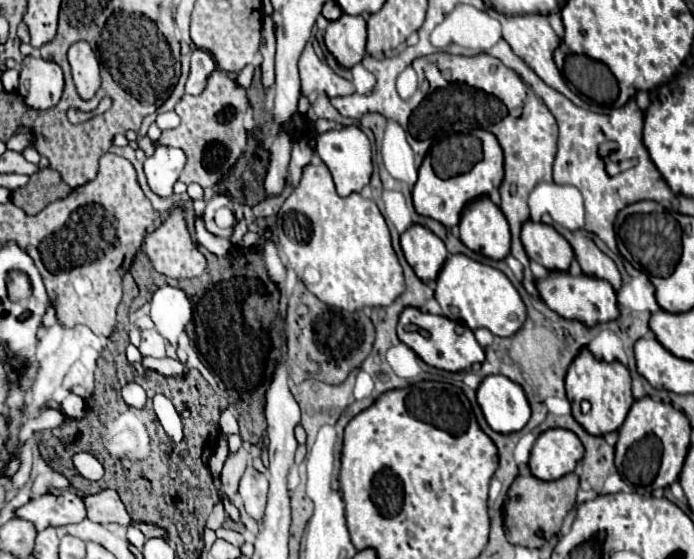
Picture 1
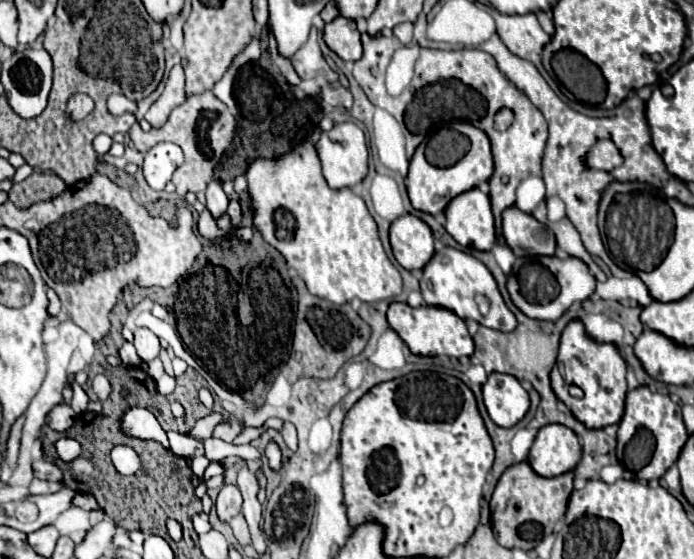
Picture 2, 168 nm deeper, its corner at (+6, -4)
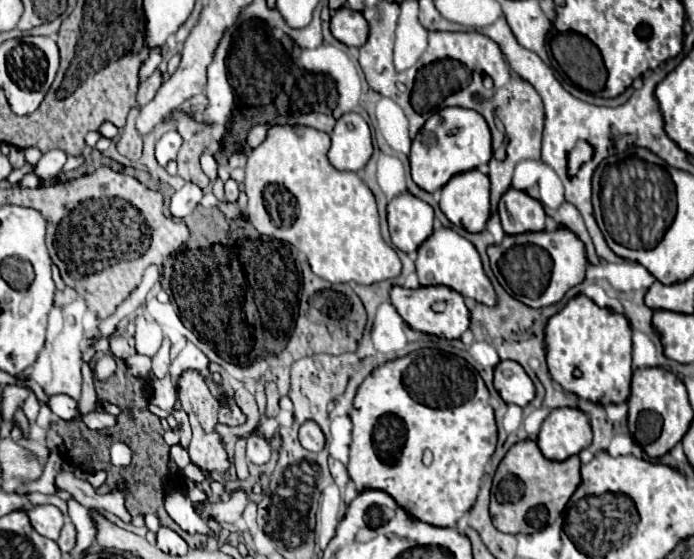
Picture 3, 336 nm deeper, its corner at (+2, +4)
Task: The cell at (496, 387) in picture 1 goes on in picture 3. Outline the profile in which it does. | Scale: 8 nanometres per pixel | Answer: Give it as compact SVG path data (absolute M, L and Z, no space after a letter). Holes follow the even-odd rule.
M501 361L495 369L495 389L507 403L525 407L535 397L535 385L517 361Z

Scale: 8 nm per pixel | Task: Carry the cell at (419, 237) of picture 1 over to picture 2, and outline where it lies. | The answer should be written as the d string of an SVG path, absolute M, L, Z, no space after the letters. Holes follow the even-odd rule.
M403 215L391 223L393 231L393 255L401 267L407 271L415 271L425 267L433 257L433 233L415 215Z

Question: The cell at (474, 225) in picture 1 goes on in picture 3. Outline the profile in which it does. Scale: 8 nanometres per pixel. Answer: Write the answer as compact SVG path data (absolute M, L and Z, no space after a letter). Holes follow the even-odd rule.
M479 169L453 175L441 187L439 207L453 225L469 233L483 231L489 219L489 177Z

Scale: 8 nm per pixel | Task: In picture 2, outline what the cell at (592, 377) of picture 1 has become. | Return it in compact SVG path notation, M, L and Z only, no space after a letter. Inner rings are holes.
M571 321L563 335L557 363L551 371L551 387L555 395L571 409L577 421L589 429L603 429L621 421L627 395L627 364L615 345L597 343L587 337L581 321ZM569 385L583 389L583 399L575 399L567 393Z

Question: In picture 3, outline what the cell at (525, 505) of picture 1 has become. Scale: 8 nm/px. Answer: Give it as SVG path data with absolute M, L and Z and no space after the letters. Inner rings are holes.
M525 439L515 443L501 459L491 489L491 519L503 533L535 533L553 523L565 509L569 497L581 483L579 455L565 461L545 459L535 441Z

